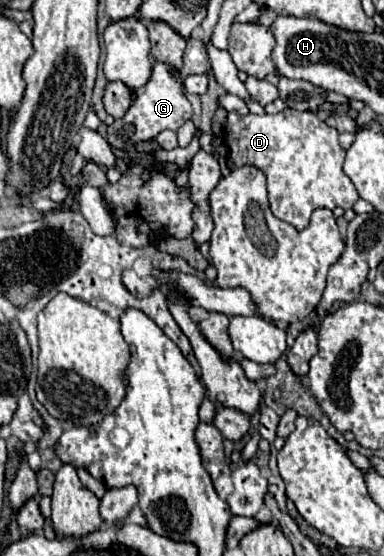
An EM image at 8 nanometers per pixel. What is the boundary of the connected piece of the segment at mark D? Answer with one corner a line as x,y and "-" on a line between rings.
285,109
275,115
241,115
229,111
225,143
235,167
255,165
267,177
267,197
277,219
303,231
315,209
351,209
359,199
355,185
343,173
345,149
339,145
337,129
329,127
315,113

